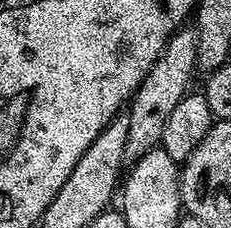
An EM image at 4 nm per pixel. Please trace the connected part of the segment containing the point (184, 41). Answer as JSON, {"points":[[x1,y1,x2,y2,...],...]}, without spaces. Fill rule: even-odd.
{"points":[[179,28,166,41,165,48,160,52,156,64,144,76,138,91,130,97,128,109,128,138,124,144,123,163,133,164,144,152,155,149,164,136,164,123,168,116,180,104,180,100,191,89,190,77,196,74,198,64,198,45,193,29]]}

